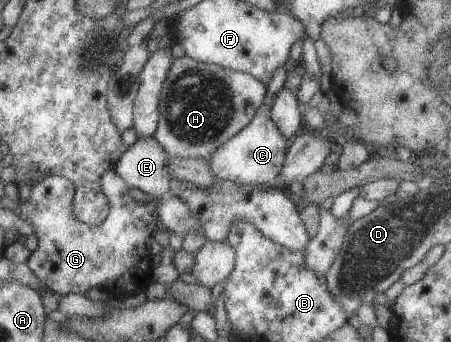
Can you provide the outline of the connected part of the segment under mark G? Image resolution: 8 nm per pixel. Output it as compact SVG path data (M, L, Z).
M111 168L103 174L101 190L106 194L110 202L110 213L106 221L98 228L93 228L83 222L75 212L75 194L77 186L69 178L61 176L49 176L43 182L39 182L33 188L31 198L25 202L18 202L22 210L18 217L27 220L34 227L40 240L38 249L32 254L28 263L31 269L45 282L45 285L56 295L69 296L77 294L87 296L92 288L99 288L106 291L110 297L127 298L145 292L151 282L154 282L152 273L155 266L149 266L152 256L147 252L147 238L152 236L157 229L157 203L161 200L149 200L149 202L136 202L129 194L131 188L125 179Z

